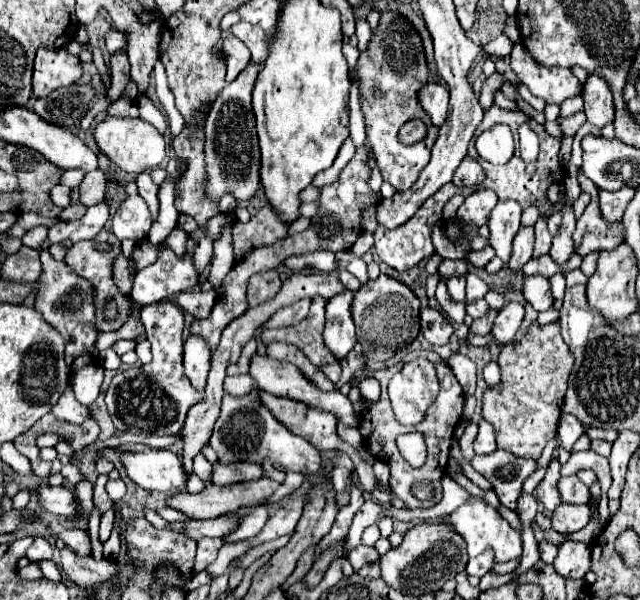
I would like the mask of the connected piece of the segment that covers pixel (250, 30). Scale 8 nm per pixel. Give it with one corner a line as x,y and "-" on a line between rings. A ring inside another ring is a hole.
237,23
231,27
231,33
235,37
239,37
251,51
251,61
253,63
261,63
261,59
265,59
267,55
267,47
269,47
269,41
273,39
273,33
265,33
261,27
257,25
251,25
251,23

